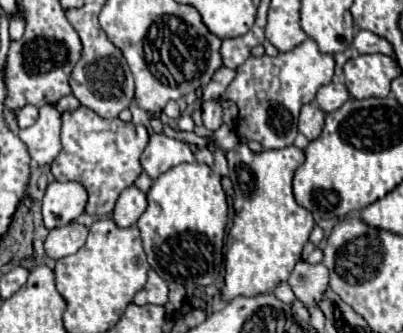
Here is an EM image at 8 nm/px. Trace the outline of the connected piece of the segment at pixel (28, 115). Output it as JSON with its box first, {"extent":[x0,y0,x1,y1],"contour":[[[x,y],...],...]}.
{"extent":[16,105,38,129],"contour":[[[26,105],[26,107],[22,107],[22,109],[16,111],[16,117],[18,117],[18,125],[20,125],[20,129],[30,127],[30,125],[38,119],[38,109],[32,107],[32,105]]]}

